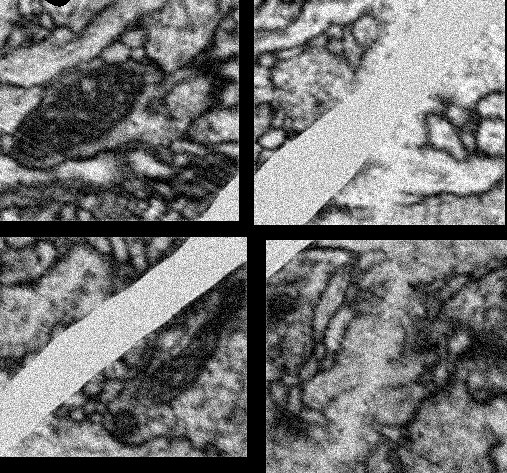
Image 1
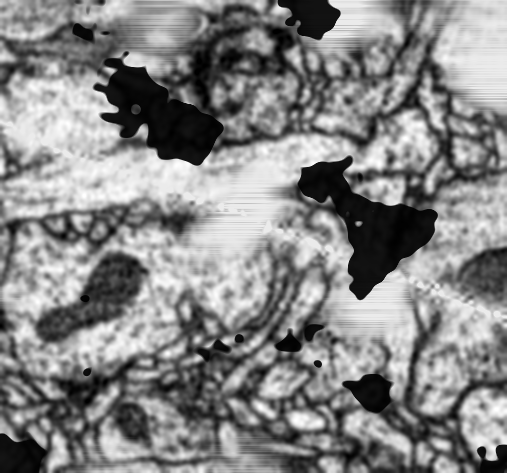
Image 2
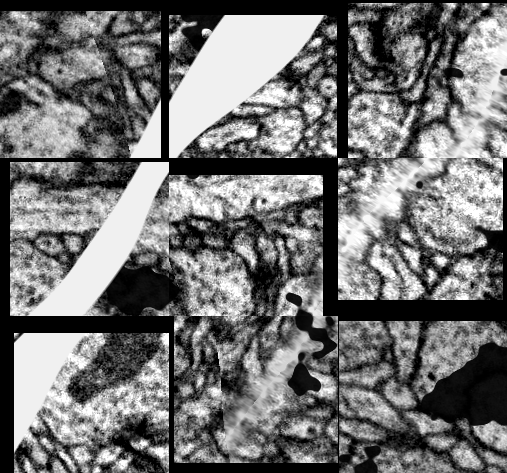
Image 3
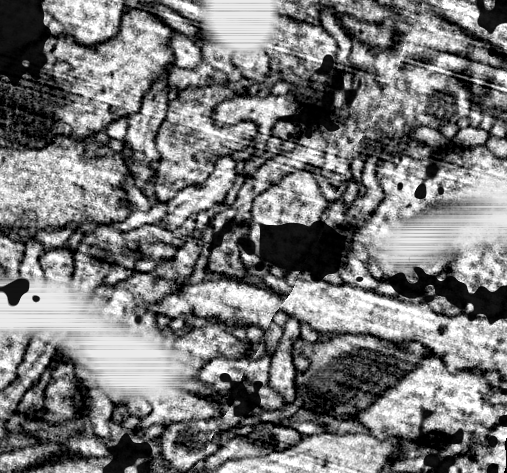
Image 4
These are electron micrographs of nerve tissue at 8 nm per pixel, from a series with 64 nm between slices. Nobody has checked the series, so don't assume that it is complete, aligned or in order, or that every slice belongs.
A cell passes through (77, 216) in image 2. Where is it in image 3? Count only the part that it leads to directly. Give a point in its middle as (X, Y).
(74, 246)

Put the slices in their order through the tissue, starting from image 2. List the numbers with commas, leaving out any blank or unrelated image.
2, 3, 4, 1

